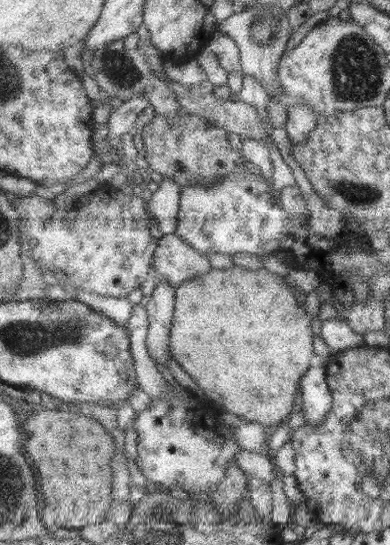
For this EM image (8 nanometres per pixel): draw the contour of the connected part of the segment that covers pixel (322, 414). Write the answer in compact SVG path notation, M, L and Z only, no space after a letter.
M315 362L300 383L306 424L322 424L332 409L334 400L326 378L326 368Z

